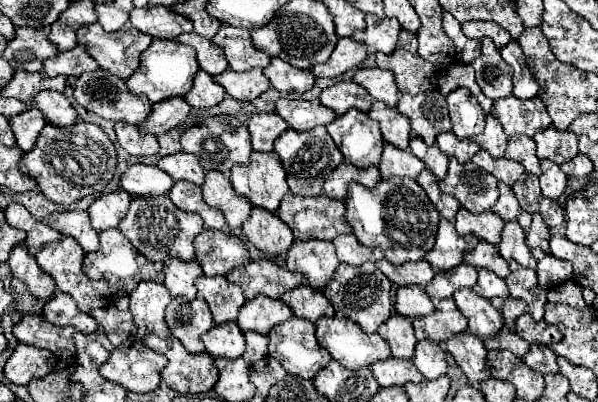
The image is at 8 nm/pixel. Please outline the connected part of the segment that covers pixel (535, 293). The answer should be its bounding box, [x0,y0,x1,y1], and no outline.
[505,262,545,322]

